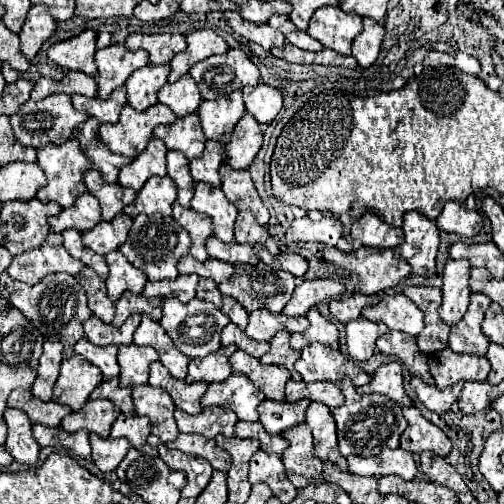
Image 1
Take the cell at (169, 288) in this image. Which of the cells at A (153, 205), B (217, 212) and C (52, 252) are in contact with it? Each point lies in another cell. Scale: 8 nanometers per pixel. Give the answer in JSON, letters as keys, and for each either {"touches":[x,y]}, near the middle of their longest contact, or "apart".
{"A":"apart","B":"apart","C":"apart"}

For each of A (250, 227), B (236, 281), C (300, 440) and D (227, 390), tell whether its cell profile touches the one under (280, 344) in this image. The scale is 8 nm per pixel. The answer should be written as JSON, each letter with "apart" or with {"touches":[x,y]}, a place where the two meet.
{"A":"apart","B":"apart","C":"apart","D":"apart"}

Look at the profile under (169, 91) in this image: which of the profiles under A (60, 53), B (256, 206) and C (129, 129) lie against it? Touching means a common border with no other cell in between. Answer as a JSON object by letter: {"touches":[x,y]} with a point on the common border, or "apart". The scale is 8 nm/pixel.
{"A":"apart","B":"apart","C":{"touches":[169,107]}}

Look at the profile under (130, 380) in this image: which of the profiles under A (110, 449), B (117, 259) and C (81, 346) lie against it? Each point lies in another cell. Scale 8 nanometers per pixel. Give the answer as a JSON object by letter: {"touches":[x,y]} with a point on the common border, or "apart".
{"A":"apart","B":"apart","C":{"touches":[117,362]}}

